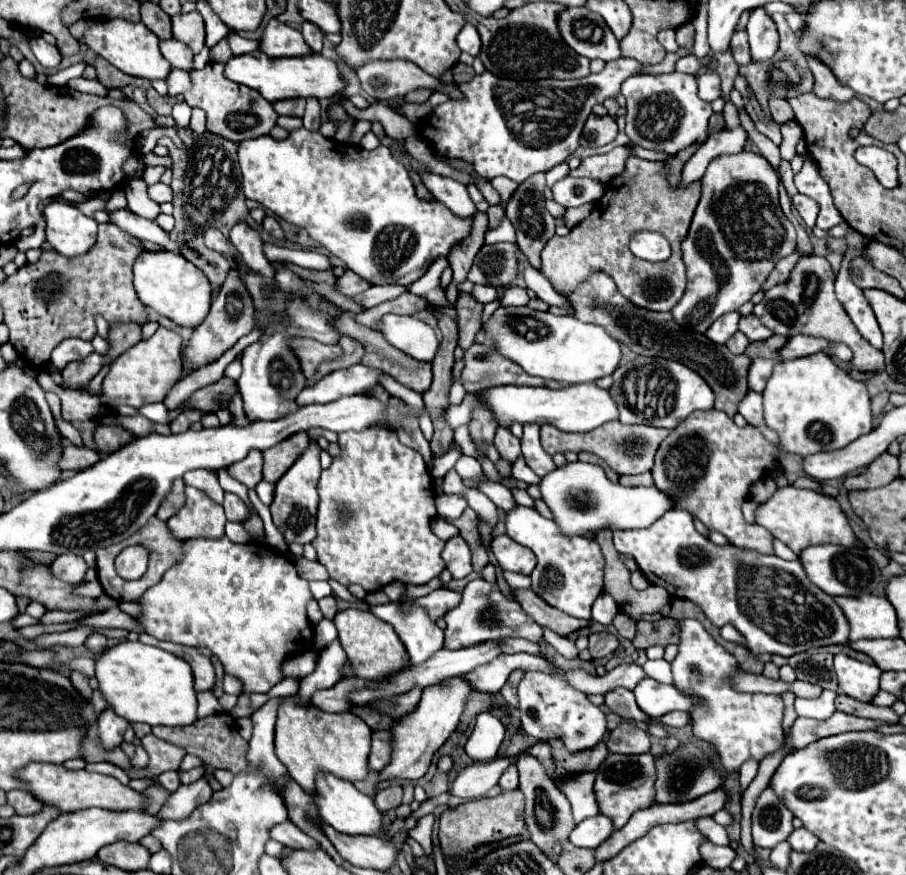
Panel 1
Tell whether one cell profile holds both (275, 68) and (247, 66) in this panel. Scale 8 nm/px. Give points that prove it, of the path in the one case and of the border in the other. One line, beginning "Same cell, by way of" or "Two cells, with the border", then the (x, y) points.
Same cell, by way of (261, 71)

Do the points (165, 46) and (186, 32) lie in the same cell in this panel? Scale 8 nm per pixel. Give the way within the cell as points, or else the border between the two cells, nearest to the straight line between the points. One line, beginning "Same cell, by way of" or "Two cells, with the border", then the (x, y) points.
Two cells, with the border (173, 38), (176, 38), (178, 41), (181, 41), (182, 43), (188, 45), (188, 47), (196, 55)

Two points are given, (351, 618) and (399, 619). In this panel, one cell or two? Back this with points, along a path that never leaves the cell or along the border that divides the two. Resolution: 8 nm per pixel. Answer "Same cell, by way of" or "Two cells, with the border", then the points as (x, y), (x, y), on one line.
Two cells, with the border (369, 610), (376, 617), (389, 623), (394, 628), (396, 635), (409, 653), (410, 663)

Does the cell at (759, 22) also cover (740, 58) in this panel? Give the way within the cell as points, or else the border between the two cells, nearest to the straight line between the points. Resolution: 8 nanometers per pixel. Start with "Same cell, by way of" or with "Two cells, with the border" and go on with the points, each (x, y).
Two cells, with the border (745, 30), (747, 31), (747, 36), (749, 39), (749, 46), (753, 62)

